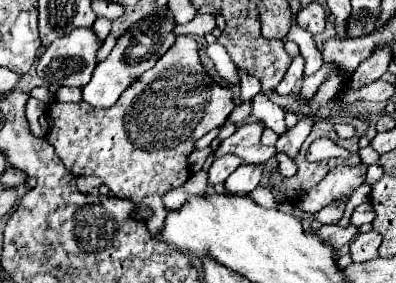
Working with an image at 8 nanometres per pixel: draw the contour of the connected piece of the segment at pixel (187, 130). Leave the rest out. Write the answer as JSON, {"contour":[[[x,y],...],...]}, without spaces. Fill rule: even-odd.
{"contour":[[[178,36],[172,48],[156,62],[154,68],[144,72],[112,108],[96,110],[86,102],[62,104],[52,102],[48,112],[54,118],[54,128],[48,132],[48,142],[54,146],[56,156],[64,162],[66,170],[74,176],[98,176],[110,188],[116,198],[130,200],[132,204],[144,204],[152,208],[152,220],[148,220],[148,230],[152,234],[160,232],[164,222],[164,194],[172,188],[182,186],[190,178],[190,168],[186,164],[188,154],[194,150],[194,142],[208,134],[212,128],[220,126],[232,112],[232,92],[216,84],[200,64],[198,46],[192,36]]]}

